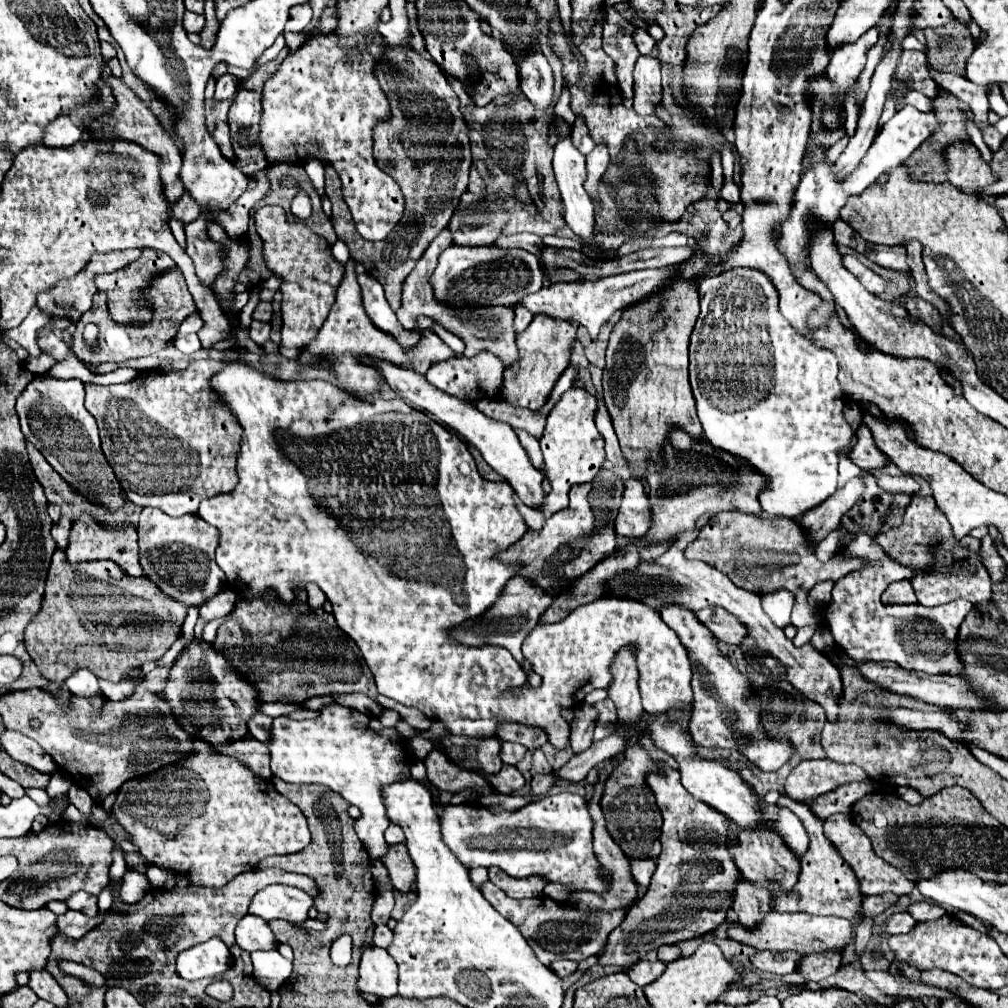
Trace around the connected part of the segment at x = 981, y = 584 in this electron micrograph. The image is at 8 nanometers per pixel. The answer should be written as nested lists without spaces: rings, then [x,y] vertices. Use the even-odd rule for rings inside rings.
[[[911,497],[903,525],[877,535],[875,541],[885,549],[885,555],[889,559],[913,571],[913,577],[909,577],[909,581],[921,605],[933,607],[953,599],[967,599],[977,605],[991,599],[991,579],[981,563],[979,539],[971,535],[963,539],[953,537],[953,529],[947,517],[937,509],[933,497]],[[935,537],[941,539],[937,545],[931,543]]]

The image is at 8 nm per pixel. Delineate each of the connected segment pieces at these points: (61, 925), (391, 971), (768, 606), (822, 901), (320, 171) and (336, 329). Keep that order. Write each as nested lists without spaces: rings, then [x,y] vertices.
[[[67,911],[61,917],[57,917],[57,933],[67,935],[71,939],[81,939],[87,931],[95,929],[101,921],[103,921],[103,917],[93,917],[93,919],[87,917],[85,919],[77,911]]]
[[[369,947],[361,957],[359,989],[379,997],[397,995],[397,963],[381,947]]]
[[[779,589],[779,591],[775,591],[775,593],[767,593],[767,595],[763,595],[763,601],[761,601],[761,605],[763,605],[763,609],[765,609],[765,613],[769,615],[769,619],[777,625],[777,627],[787,627],[789,625],[789,619],[791,619],[791,607],[793,607],[793,595],[789,593],[789,591],[785,591],[785,589]]]
[[[781,793],[777,805],[785,805],[793,813],[797,813],[797,817],[801,817],[801,823],[805,825],[805,829],[809,829],[807,831],[809,833],[809,849],[805,851],[805,855],[797,857],[801,861],[801,873],[799,873],[797,885],[793,885],[793,889],[789,889],[789,893],[785,893],[785,889],[777,889],[777,885],[769,885],[771,909],[775,909],[775,911],[803,911],[809,915],[833,915],[833,917],[843,917],[843,919],[853,921],[859,907],[861,907],[859,881],[857,881],[853,869],[845,863],[841,853],[835,849],[835,845],[825,837],[825,833],[823,833],[825,821],[819,819],[811,811],[809,803],[793,801],[785,793]]]
[[[309,159],[303,167],[305,167],[305,171],[307,171],[307,175],[309,175],[309,179],[311,179],[315,191],[319,193],[319,197],[325,199],[325,169],[323,169],[321,161]]]
[[[349,259],[349,263],[345,265],[345,277],[337,289],[335,305],[327,321],[319,329],[317,337],[305,349],[301,349],[297,363],[301,369],[309,369],[309,367],[327,369],[337,379],[337,387],[341,391],[351,393],[353,397],[365,399],[373,393],[379,393],[385,385],[385,379],[381,377],[381,369],[373,369],[371,363],[363,363],[363,357],[379,359],[379,361],[393,361],[393,365],[401,365],[403,369],[413,369],[415,373],[425,375],[433,363],[455,357],[455,353],[433,331],[423,331],[421,339],[411,349],[407,349],[397,341],[395,335],[385,333],[379,327],[375,327],[373,321],[367,317],[365,307],[361,305],[361,291],[355,279],[355,261]]]

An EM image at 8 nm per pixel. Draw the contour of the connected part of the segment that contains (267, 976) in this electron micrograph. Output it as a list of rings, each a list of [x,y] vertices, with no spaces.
[[[277,949],[263,951],[263,955],[251,955],[253,961],[253,975],[259,985],[269,991],[277,991],[291,975],[291,961],[279,955]]]

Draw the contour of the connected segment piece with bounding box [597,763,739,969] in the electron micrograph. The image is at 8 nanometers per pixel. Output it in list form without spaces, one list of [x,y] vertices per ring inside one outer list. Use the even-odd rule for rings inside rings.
[[[659,763],[661,773],[649,773],[645,783],[655,793],[657,805],[663,815],[663,827],[661,827],[661,855],[657,857],[657,871],[653,873],[651,885],[643,899],[633,905],[633,909],[627,911],[623,923],[609,933],[609,941],[605,943],[605,949],[597,955],[599,965],[617,965],[621,969],[627,969],[635,965],[639,959],[645,959],[647,953],[657,951],[663,943],[679,943],[685,939],[701,937],[709,931],[713,931],[717,925],[721,925],[727,919],[727,909],[731,909],[733,893],[735,893],[735,881],[739,877],[739,871],[725,851],[725,831],[729,833],[729,823],[723,813],[717,813],[715,809],[709,809],[703,801],[697,801],[683,785],[681,785],[681,773],[667,763]]]

